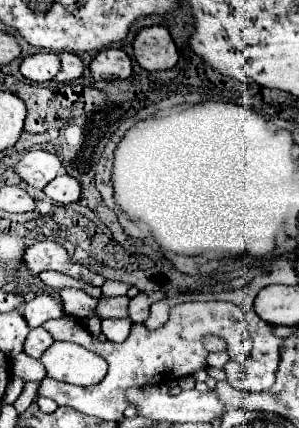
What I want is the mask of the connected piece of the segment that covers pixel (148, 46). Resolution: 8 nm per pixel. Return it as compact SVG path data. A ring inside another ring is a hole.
M162 26L140 30L132 46L138 64L148 72L170 70L178 62L178 48L168 30Z

